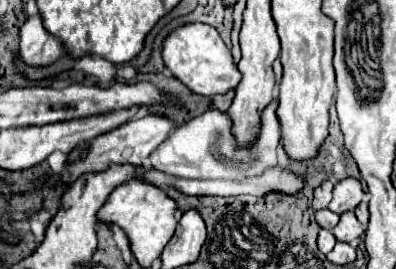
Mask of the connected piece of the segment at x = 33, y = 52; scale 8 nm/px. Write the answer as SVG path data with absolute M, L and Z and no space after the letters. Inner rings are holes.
M40 16L28 18L26 24L20 28L18 54L24 64L38 68L50 66L62 56L62 52L62 44L54 40L54 36L48 36Z

